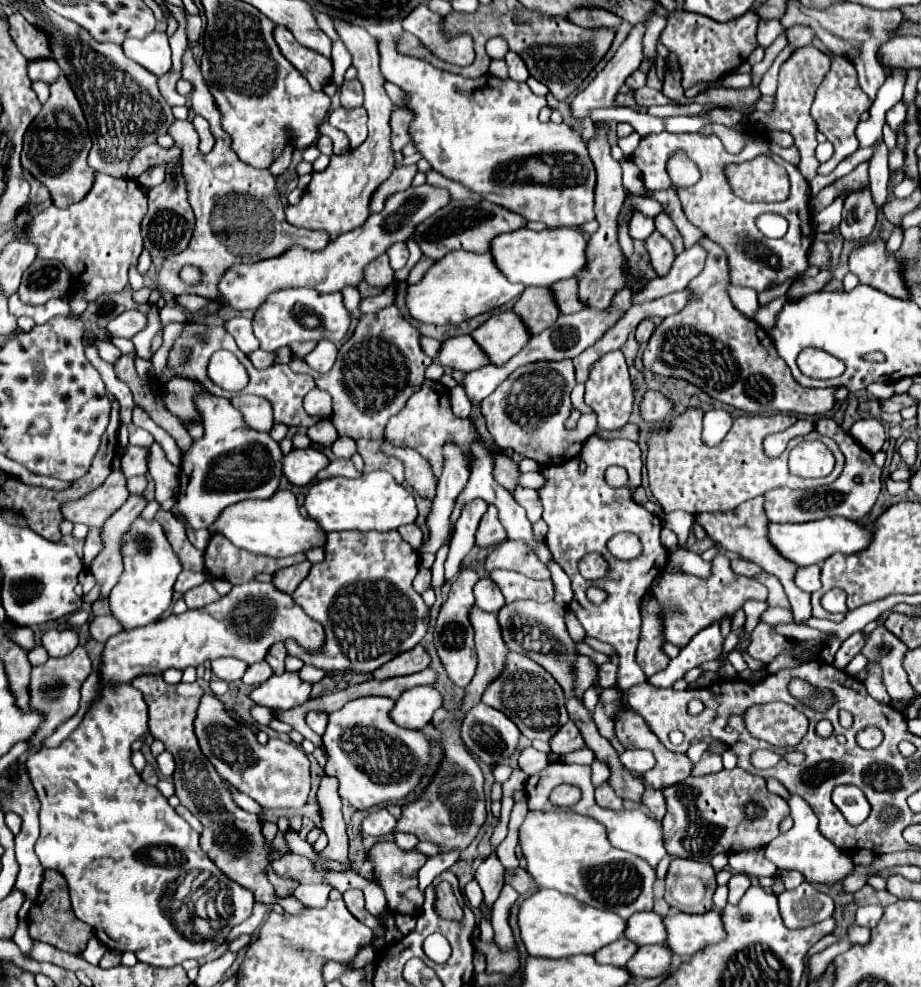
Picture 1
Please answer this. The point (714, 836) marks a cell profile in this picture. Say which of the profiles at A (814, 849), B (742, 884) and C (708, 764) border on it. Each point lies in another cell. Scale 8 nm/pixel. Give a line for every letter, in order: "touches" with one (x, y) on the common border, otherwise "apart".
A: touches (773, 840)
B: apart
C: touches (706, 774)

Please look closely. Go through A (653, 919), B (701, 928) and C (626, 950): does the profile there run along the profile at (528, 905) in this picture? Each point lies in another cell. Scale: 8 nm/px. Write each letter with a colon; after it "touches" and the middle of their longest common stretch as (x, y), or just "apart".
A: touches (624, 927)
B: apart
C: touches (607, 944)

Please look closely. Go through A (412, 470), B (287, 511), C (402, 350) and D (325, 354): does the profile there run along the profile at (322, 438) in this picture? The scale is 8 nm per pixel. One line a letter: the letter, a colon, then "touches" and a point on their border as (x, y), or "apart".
A: apart
B: apart
C: touches (334, 427)
D: apart

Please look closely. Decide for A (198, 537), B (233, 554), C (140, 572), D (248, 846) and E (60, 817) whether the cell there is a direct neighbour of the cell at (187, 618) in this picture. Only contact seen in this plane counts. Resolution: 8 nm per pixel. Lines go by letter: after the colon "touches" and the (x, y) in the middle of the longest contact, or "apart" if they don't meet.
A: apart
B: touches (243, 582)
C: touches (141, 626)
D: touches (145, 675)
E: touches (107, 686)

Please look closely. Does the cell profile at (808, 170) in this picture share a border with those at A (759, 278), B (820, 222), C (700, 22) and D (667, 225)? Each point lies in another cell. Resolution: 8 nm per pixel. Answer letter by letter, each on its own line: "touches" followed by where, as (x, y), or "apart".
A: touches (802, 174)
B: apart
C: apart
D: apart

